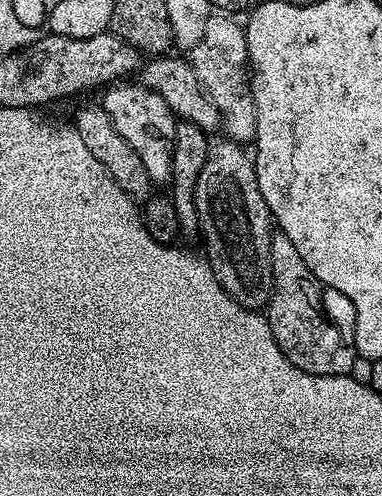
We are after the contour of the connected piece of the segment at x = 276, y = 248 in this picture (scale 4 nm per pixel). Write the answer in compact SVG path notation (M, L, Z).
M280 232L271 240L271 260L273 261L273 298L267 307L267 317L275 344L283 348L283 354L295 368L315 376L339 376L349 374L355 363L355 351L345 338L329 323L325 310L321 307L322 287L314 278L311 268L303 264L295 244Z

